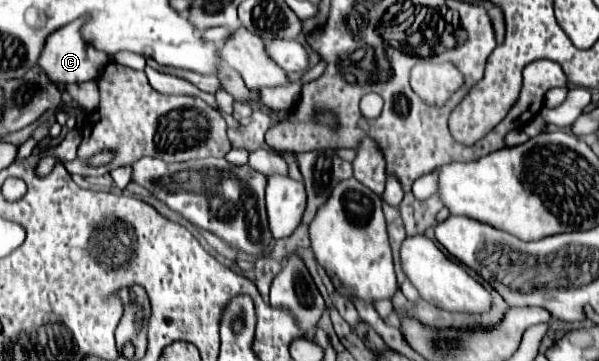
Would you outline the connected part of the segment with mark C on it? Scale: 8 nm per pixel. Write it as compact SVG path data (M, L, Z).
M82 19L72 21L70 25L54 31L48 41L46 47L38 59L38 65L42 67L42 71L46 71L46 75L50 75L50 79L54 79L54 83L58 83L58 87L68 85L68 83L84 83L84 81L92 81L96 79L104 67L108 65L108 55L102 51L94 51L92 47L88 47L82 37L80 37L80 25Z

